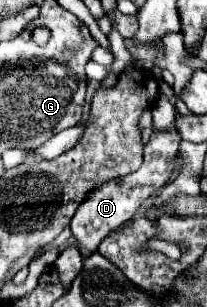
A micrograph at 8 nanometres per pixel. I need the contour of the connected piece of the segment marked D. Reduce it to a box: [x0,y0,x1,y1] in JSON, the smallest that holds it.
[71,94,179,258]

